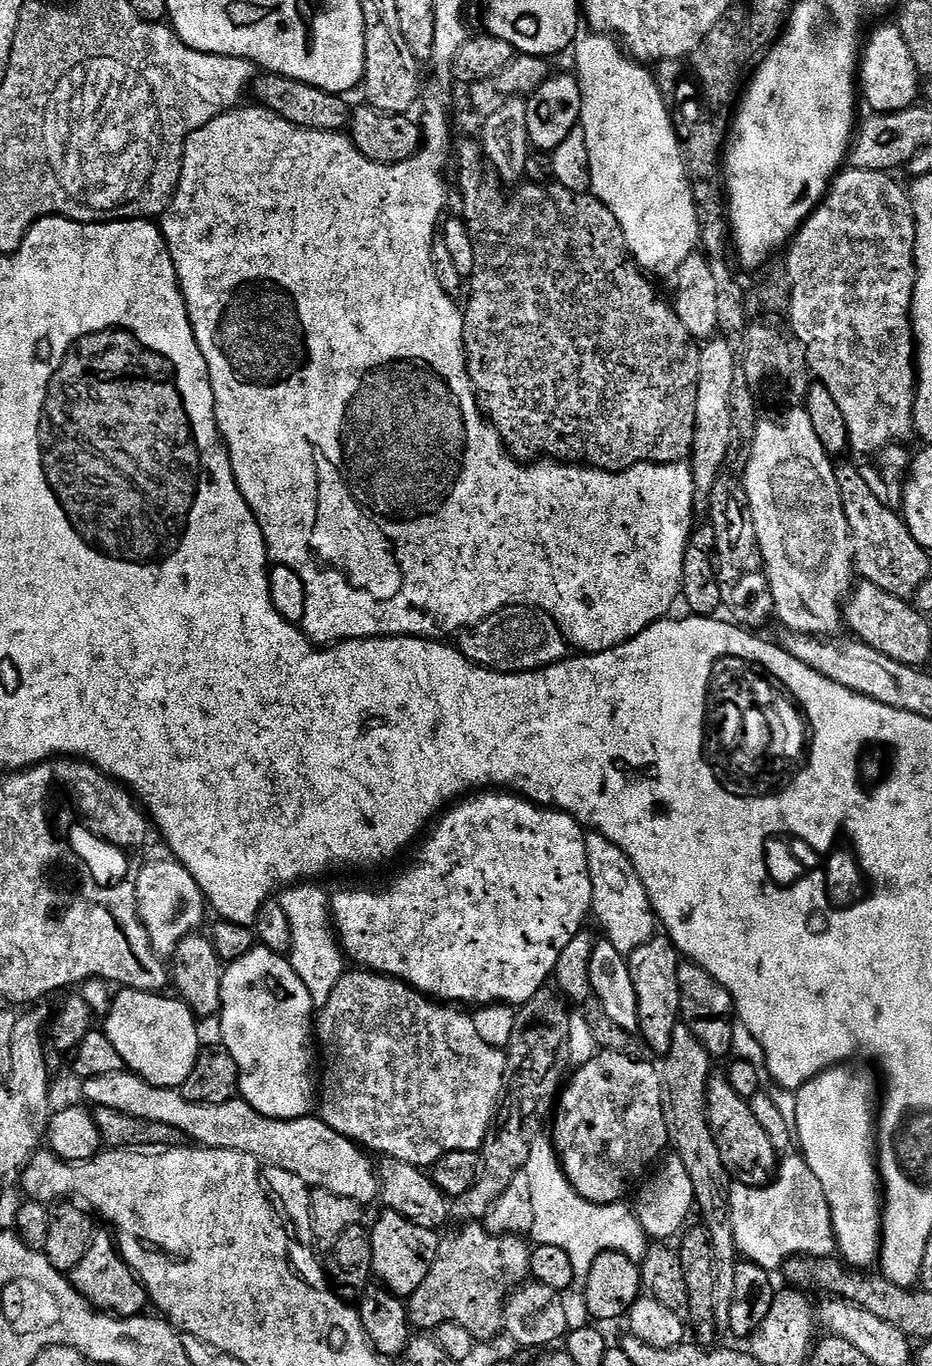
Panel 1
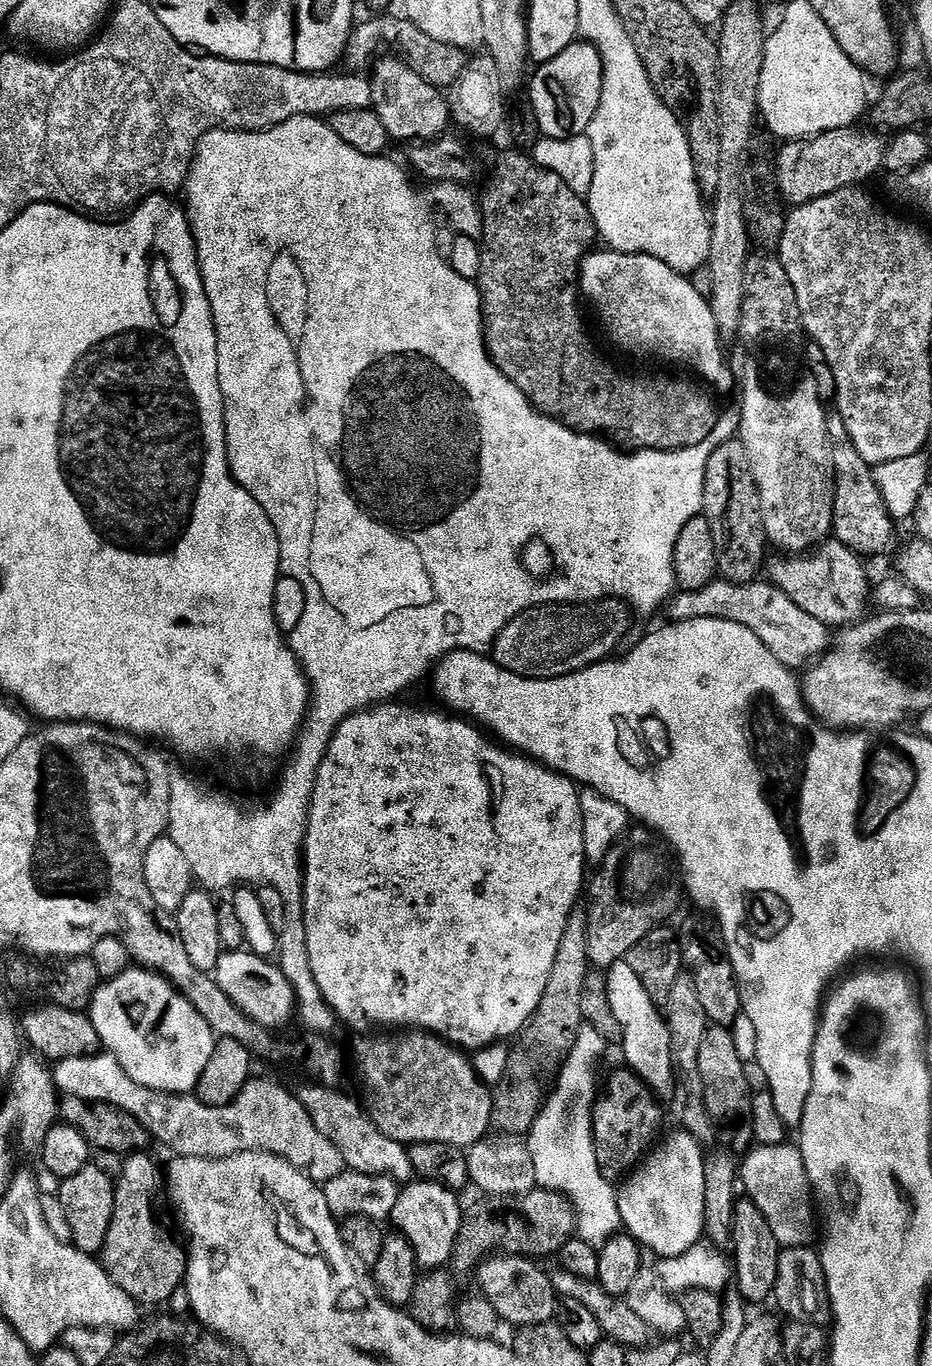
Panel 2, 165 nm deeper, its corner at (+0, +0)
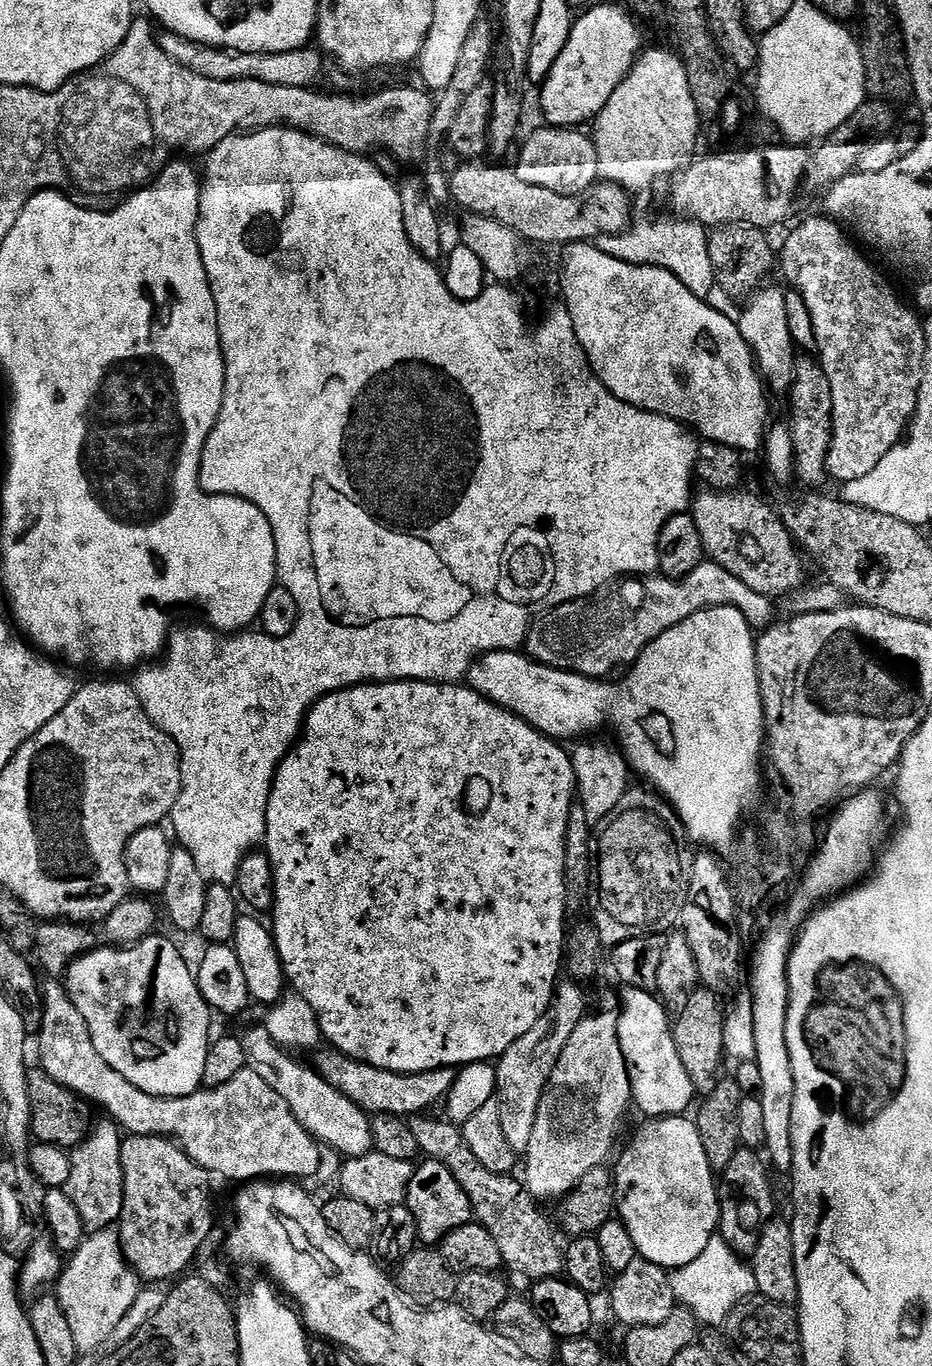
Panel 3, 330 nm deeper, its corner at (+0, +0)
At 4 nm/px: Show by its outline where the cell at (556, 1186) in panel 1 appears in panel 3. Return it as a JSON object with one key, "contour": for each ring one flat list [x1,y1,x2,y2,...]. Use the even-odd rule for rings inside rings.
{"contour":[[712,1238,698,1258,669,1273,673,1299,688,1309,701,1325,712,1324,716,1327,723,1325,730,1310,757,1293,758,1288,751,1267,740,1266,737,1256,739,1255,729,1249,723,1240]]}

